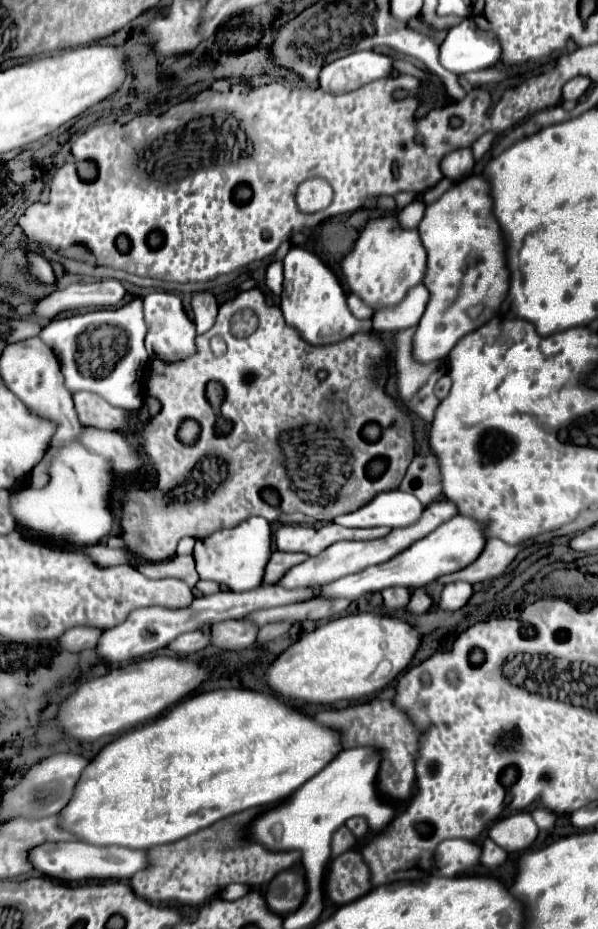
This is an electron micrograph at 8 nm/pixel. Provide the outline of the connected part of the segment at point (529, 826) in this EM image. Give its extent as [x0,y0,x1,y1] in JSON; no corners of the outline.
[487,813,539,853]

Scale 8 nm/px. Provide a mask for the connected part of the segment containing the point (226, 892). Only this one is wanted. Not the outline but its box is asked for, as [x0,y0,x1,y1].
[221,884,249,901]

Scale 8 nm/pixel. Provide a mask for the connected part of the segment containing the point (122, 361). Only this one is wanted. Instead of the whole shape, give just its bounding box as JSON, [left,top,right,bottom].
[39,299,149,411]

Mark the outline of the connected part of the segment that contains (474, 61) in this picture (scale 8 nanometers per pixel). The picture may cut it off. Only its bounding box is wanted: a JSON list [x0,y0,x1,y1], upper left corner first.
[441,19,501,75]

